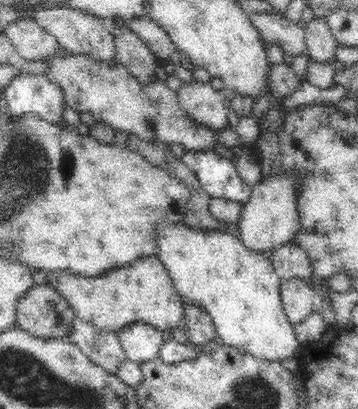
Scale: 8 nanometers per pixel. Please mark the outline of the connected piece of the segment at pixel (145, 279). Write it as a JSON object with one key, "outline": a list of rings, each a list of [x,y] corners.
{"outline":[[[157,256],[140,258],[132,265],[117,267],[93,278],[64,270],[49,271],[46,277],[47,284],[68,301],[76,317],[100,331],[118,333],[123,327],[142,322],[170,335],[175,327],[183,327],[186,302],[178,296],[173,279]]]}

